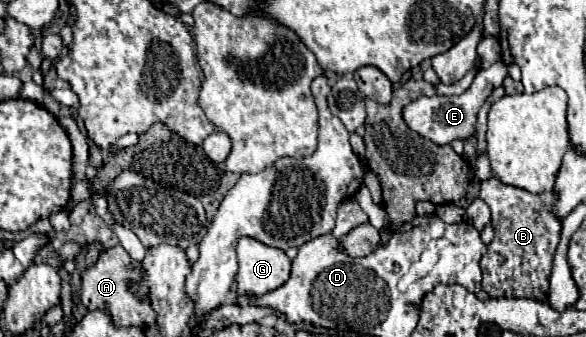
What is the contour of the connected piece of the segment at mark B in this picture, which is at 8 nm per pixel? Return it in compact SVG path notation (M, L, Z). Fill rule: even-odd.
M491 178L481 182L479 198L489 204L495 230L493 240L479 262L483 270L481 288L491 298L533 298L545 302L553 256L561 238L561 218L553 214L557 194L531 194L523 188L507 186L499 178Z

